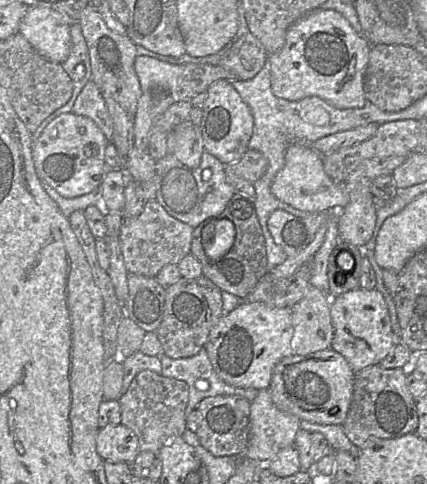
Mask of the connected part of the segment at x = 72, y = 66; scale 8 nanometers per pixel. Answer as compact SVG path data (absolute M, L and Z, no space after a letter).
M72 24L70 26L70 35L70 54L68 58L62 63L62 66L72 80L72 96L67 104L56 110L52 115L50 115L40 124L38 129L33 133L34 142L39 138L44 129L55 118L57 118L61 114L67 114L72 112L75 100L77 99L78 95L81 93L86 83L88 81L91 81L91 63L89 51L79 24Z

